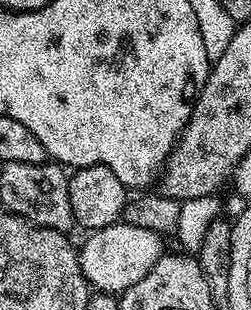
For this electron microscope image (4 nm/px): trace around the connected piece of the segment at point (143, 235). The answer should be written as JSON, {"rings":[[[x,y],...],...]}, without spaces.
{"rings":[[[124,220],[108,225],[107,228],[94,230],[80,245],[78,258],[80,268],[90,287],[100,293],[121,294],[131,284],[137,284],[139,280],[147,276],[147,272],[154,267],[165,253],[164,237],[147,228],[136,228]]]}

